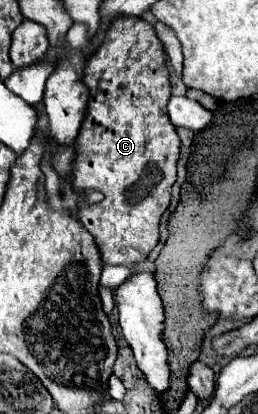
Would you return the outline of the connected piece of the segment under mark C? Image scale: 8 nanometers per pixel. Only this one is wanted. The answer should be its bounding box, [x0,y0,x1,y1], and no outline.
[72,19,180,267]

